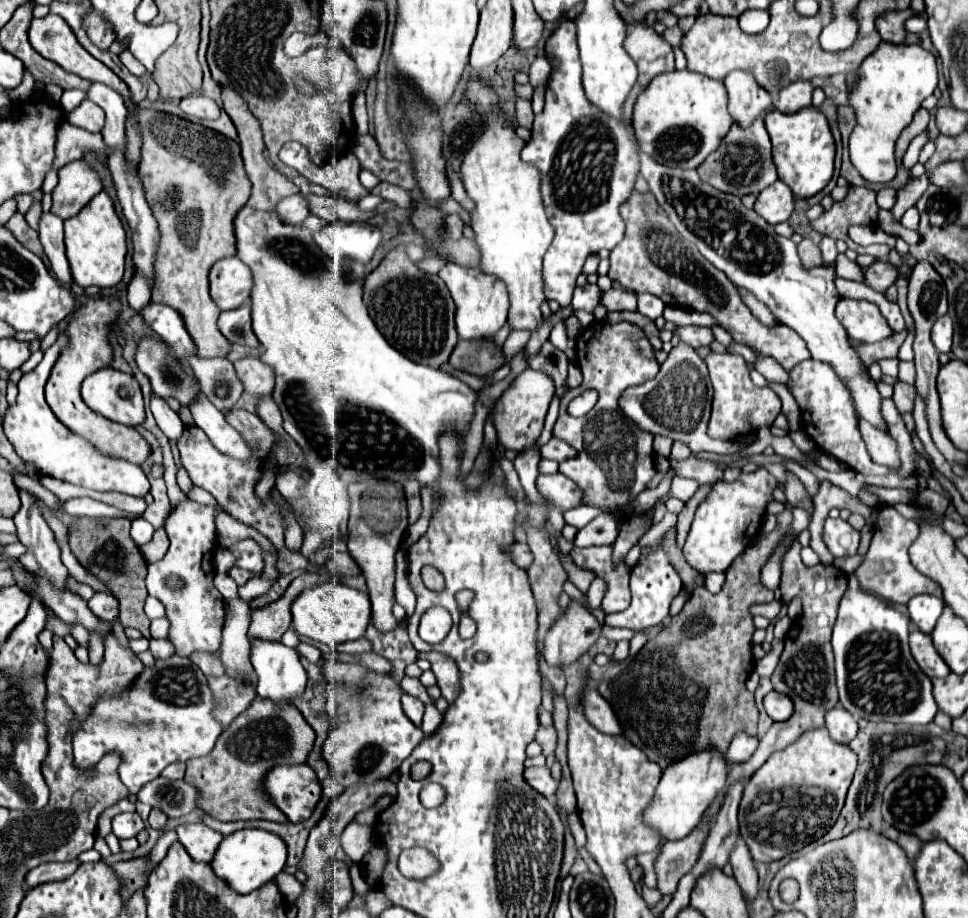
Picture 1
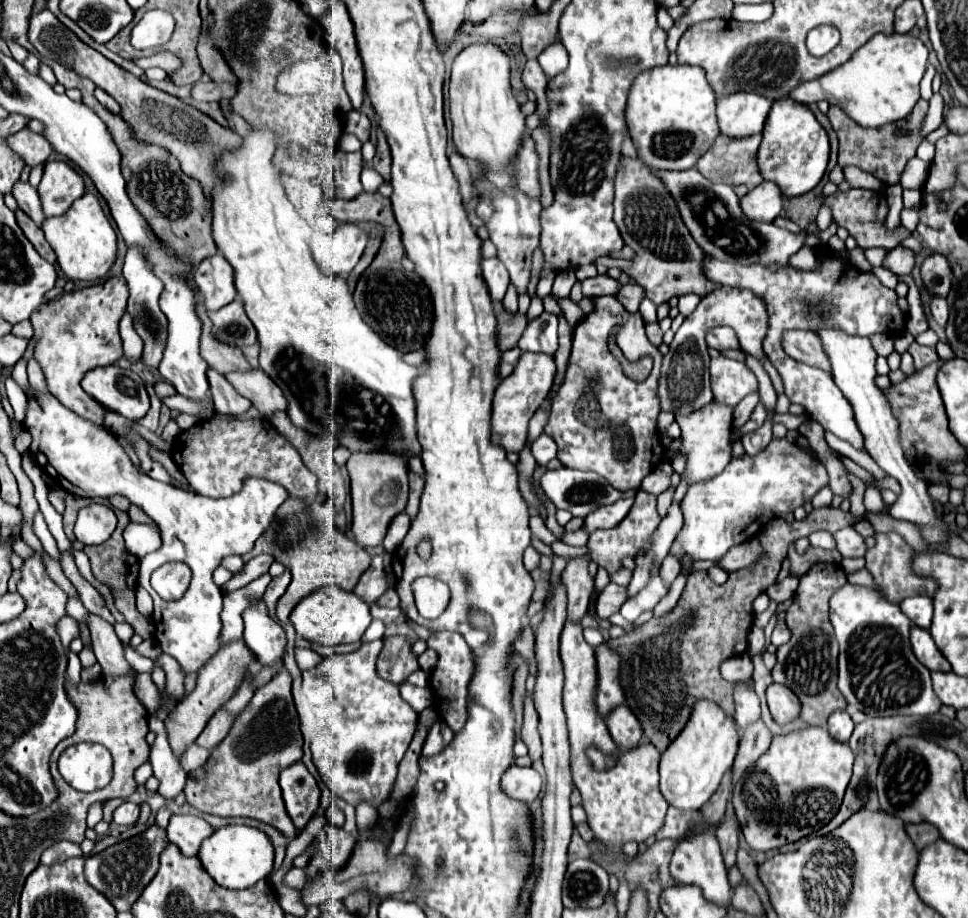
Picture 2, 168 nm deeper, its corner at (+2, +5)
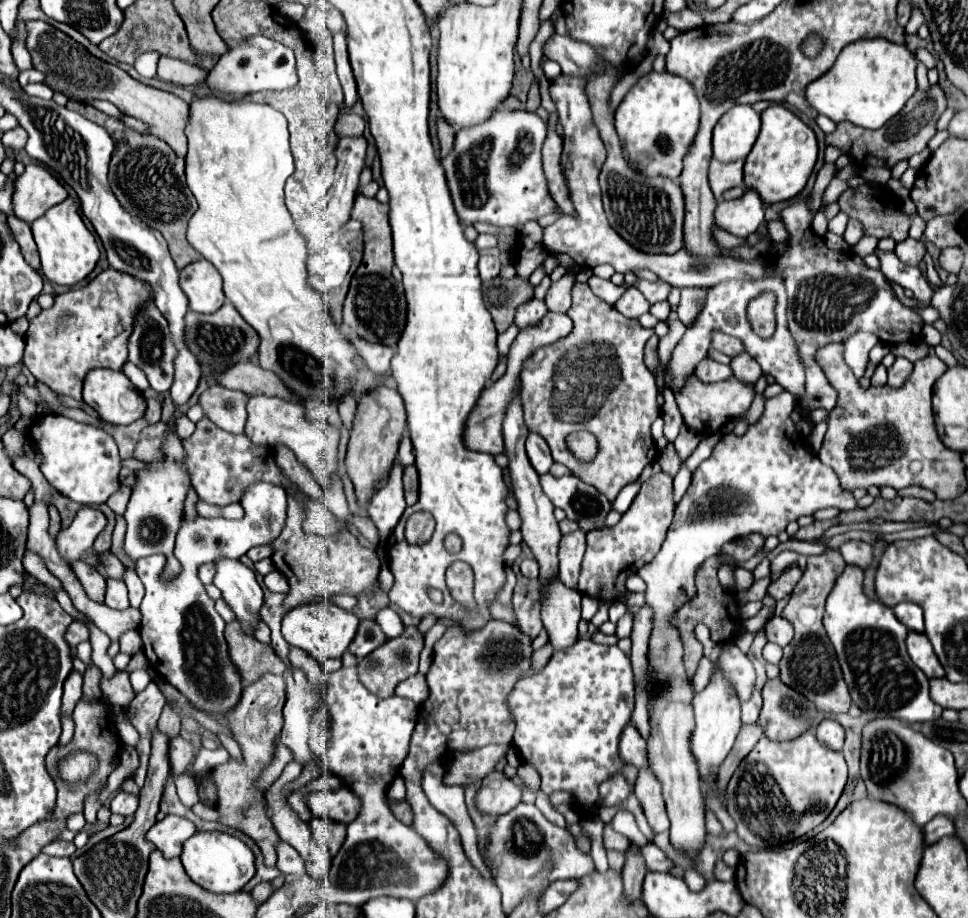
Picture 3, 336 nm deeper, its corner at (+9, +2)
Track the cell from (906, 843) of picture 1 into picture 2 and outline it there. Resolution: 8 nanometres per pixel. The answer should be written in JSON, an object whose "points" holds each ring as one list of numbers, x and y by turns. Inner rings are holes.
{"points":[[909,823,907,833,913,839,917,851,921,851,925,845,931,845,931,843,935,843,939,839,939,831,931,823,917,823,917,825]]}

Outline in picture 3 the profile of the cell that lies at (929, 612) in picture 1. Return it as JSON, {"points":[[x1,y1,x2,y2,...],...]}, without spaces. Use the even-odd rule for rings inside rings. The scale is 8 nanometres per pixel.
{"points":[[900,602,896,604,894,608,894,614,896,618,908,626,908,630,914,630,914,632,924,632,924,618,922,618,922,608,914,602]]}

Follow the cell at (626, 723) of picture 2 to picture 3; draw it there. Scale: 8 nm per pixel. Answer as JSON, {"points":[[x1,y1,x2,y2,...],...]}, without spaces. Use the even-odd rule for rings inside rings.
{"points":[[628,724,620,734,620,756,624,762,628,762,636,768,646,766,646,762,648,762,646,760,646,744,632,724]]}

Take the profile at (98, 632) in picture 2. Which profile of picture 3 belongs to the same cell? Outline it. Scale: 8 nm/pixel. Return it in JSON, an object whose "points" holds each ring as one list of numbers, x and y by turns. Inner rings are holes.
{"points":[[118,670,110,678,102,678,100,680,100,690,108,698,110,704,120,706,120,708,126,708,134,700,134,696,136,696,132,686,130,686,128,672,122,672,122,670]]}

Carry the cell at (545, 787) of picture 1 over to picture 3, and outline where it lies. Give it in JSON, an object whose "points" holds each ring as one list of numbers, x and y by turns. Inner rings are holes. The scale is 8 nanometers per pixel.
{"points":[[492,770,482,778,482,788,476,796,478,808,488,814,506,814,522,802,522,786,500,770]]}

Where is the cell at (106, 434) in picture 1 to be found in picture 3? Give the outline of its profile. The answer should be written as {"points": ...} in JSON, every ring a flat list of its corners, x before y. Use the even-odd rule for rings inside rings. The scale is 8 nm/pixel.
{"points":[[108,268,108,270,100,272,100,274,98,274,98,276,96,276,88,286,84,286,84,288,80,288,80,290,70,290,70,292,58,294,58,296,54,298,54,306,52,306,52,308,42,310,36,318,32,318,32,320,30,320,30,328,28,328,28,332,26,332,24,358,22,358,24,366,32,372,32,376,34,376,36,380,46,382,46,384,56,392,56,394,70,396,70,398,74,398,74,400,82,400,82,380,84,380,84,376,86,376,86,372,88,372,88,370,92,370,92,368,104,368,104,366,114,366,114,370,120,370,120,368,124,366,124,362,128,360,126,342,128,342,128,332,132,332,132,304,136,304,136,300,140,300,140,292,144,292,144,296,148,296,148,300,150,300,150,296,152,296,152,294,148,292,148,286,146,286,146,284,140,284,140,280,136,280,136,278,132,278,132,276,124,274,124,272,116,272,114,268]]}

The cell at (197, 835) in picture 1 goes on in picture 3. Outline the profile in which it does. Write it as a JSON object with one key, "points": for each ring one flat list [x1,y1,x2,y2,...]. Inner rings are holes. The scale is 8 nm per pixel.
{"points":[[166,816,164,820,156,822,150,832,148,832,148,840,154,842,154,846,166,856,166,858,174,858,182,854,182,844,196,834,196,826,194,822,182,818,182,816]]}

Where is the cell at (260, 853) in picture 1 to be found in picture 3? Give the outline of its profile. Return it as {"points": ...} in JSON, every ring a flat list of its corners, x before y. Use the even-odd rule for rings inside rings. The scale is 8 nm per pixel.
{"points":[[196,832,192,838,188,838,188,842,184,842,180,860,186,868,186,874,198,886,214,894,228,894,242,890,256,874,252,850,240,838,226,832]]}

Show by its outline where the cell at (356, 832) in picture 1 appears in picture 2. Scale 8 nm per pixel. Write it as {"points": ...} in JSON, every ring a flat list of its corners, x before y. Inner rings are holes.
{"points":[[331,801,331,805,327,807,325,817,327,822,333,823,333,825,337,825,337,827,343,827,343,823,345,823,343,811,341,811,341,809,337,807,337,803,333,803,333,801]]}

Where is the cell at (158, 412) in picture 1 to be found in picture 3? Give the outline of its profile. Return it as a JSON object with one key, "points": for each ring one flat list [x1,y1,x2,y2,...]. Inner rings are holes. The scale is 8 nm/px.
{"points":[[180,416,180,418,176,420,176,434,178,434,180,438,188,438,192,432,194,432,194,422,190,422,188,416]]}

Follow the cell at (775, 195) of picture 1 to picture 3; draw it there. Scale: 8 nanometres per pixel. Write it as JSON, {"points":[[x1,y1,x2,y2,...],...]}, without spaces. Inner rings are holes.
{"points":[[746,190,744,196,736,200,722,200,714,216,720,220,720,228,728,228,728,232,736,232,736,236,748,236,764,222,764,202,758,192]]}

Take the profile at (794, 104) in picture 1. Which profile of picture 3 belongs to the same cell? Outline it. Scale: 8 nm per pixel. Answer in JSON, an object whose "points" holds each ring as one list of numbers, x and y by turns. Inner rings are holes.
{"points":[[870,38,870,40,856,40,848,44,836,64,818,80,808,84,806,100,818,112,828,116,834,122,852,122,862,128,882,128,892,116,896,116,906,102,916,92,916,56,904,44,894,44,886,38]]}

